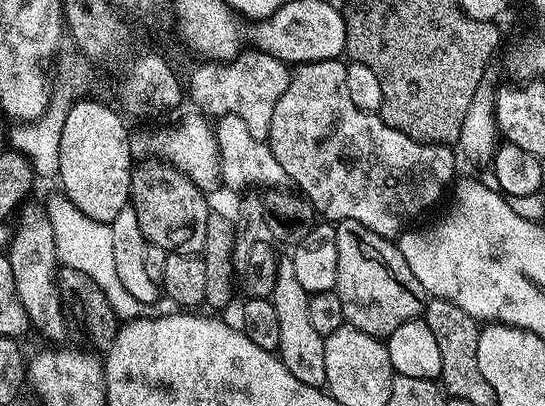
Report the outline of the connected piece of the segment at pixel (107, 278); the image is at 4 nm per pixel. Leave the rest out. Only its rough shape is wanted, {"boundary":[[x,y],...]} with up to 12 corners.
{"boundary":[[63,192],[46,209],[59,265],[86,272],[117,319],[146,307],[114,268],[111,225],[91,222]]}

